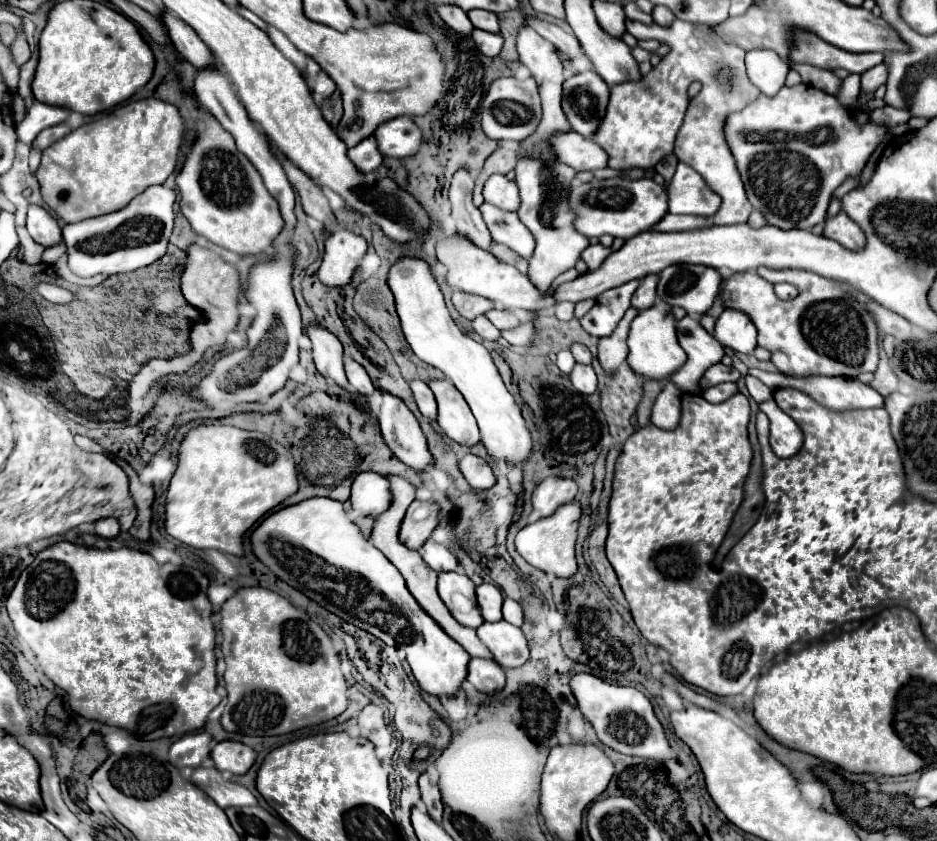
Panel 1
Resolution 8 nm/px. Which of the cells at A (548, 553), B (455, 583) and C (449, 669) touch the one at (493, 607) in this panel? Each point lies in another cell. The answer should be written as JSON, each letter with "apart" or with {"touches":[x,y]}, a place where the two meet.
{"A":"apart","B":{"touches":[477,604]},"C":"apart"}

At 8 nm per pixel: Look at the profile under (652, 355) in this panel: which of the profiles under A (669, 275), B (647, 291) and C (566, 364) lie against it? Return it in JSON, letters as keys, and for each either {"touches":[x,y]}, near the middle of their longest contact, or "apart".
{"A":{"touches":[665,302]},"B":{"touches":[649,307]},"C":"apart"}

